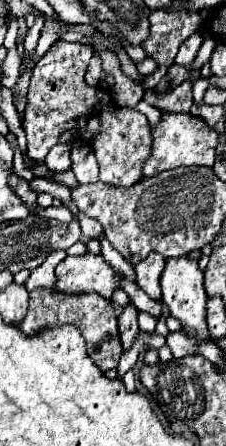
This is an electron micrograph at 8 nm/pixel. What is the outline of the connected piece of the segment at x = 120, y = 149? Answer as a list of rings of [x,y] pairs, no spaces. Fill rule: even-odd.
[[[55,42],[47,54],[35,64],[29,102],[25,108],[23,128],[27,134],[27,154],[35,162],[43,162],[47,152],[57,144],[65,130],[75,130],[87,140],[99,162],[99,180],[113,186],[133,186],[141,180],[141,168],[151,154],[151,128],[141,112],[117,108],[107,90],[85,84],[85,73],[93,56],[93,48],[77,42]]]

